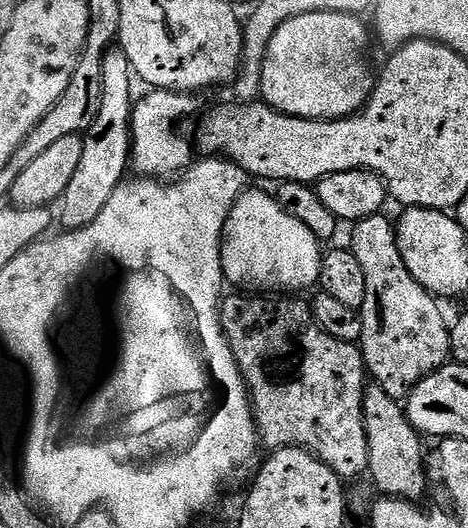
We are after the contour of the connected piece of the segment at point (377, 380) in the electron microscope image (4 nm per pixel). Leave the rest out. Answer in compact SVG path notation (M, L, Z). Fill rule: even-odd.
M380 212L354 223L350 227L351 243L349 243L349 249L353 256L357 256L357 261L361 263L361 269L365 272L365 304L361 311L363 316L363 341L361 343L363 365L367 367L370 381L374 385L385 388L386 394L393 396L393 400L403 402L413 392L413 388L417 388L417 384L421 384L421 380L425 380L425 376L429 376L433 371L448 365L451 358L451 331L449 329L449 322L443 319L443 310L439 307L442 305L437 301L435 295L429 293L420 282L413 280L409 268L405 268L405 260L401 260L401 248L397 244L397 236L395 235L396 223L392 219L390 222L385 215L386 213Z

